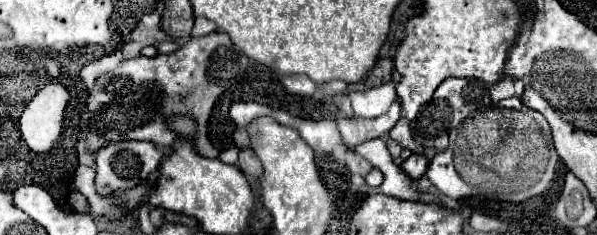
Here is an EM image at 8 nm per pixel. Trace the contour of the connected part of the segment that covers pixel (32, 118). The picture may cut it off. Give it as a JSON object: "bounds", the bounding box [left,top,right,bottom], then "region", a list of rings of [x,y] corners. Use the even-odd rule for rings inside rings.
{"bounds":[20,83,70,153],"region":[[[46,83],[32,97],[26,109],[26,121],[30,121],[28,125],[32,127],[24,127],[24,121],[20,123],[20,131],[28,149],[34,149],[36,153],[48,153],[54,149],[64,131],[65,113],[70,107],[70,99],[70,91],[60,83]]]}

